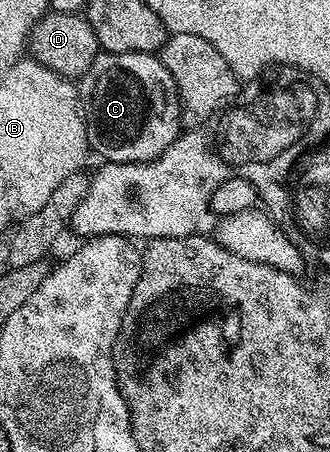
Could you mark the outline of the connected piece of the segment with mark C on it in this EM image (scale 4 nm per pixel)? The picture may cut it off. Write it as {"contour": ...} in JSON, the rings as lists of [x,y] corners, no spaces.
{"contour":[[[99,52],[98,58],[92,63],[92,67],[88,67],[88,71],[80,79],[80,105],[84,110],[86,119],[86,134],[90,140],[91,150],[95,154],[102,156],[103,162],[109,163],[140,163],[141,161],[151,161],[153,157],[158,157],[166,150],[170,144],[175,141],[183,128],[182,109],[178,105],[178,92],[176,91],[176,83],[172,79],[172,75],[168,71],[168,67],[164,67],[164,63],[160,58],[152,53],[108,53]]]}

